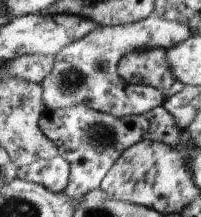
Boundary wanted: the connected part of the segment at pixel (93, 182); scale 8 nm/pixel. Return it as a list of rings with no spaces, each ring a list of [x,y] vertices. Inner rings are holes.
[[[164,104],[152,108],[151,112],[126,117],[116,117],[87,105],[77,105],[56,111],[48,110],[40,120],[40,125],[43,132],[58,144],[59,154],[70,162],[71,182],[63,193],[77,201],[81,201],[90,190],[101,186],[119,157],[134,144],[161,141],[172,147],[181,147],[181,128]]]

